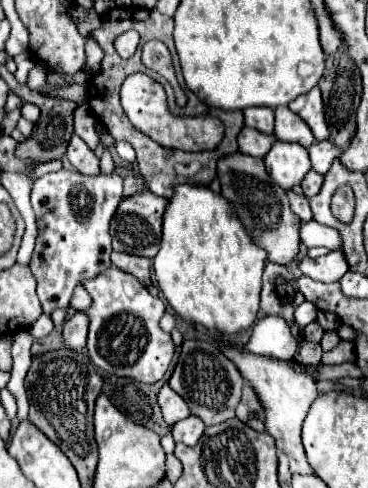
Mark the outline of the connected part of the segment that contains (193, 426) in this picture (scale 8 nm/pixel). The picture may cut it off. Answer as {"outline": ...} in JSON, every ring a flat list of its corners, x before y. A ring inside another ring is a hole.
{"outline":[[187,416,185,420,173,424,171,432,173,432,173,438,175,442,183,442,187,446,193,446,197,444,197,440,201,438,203,434,203,422,197,418,197,416]]}

